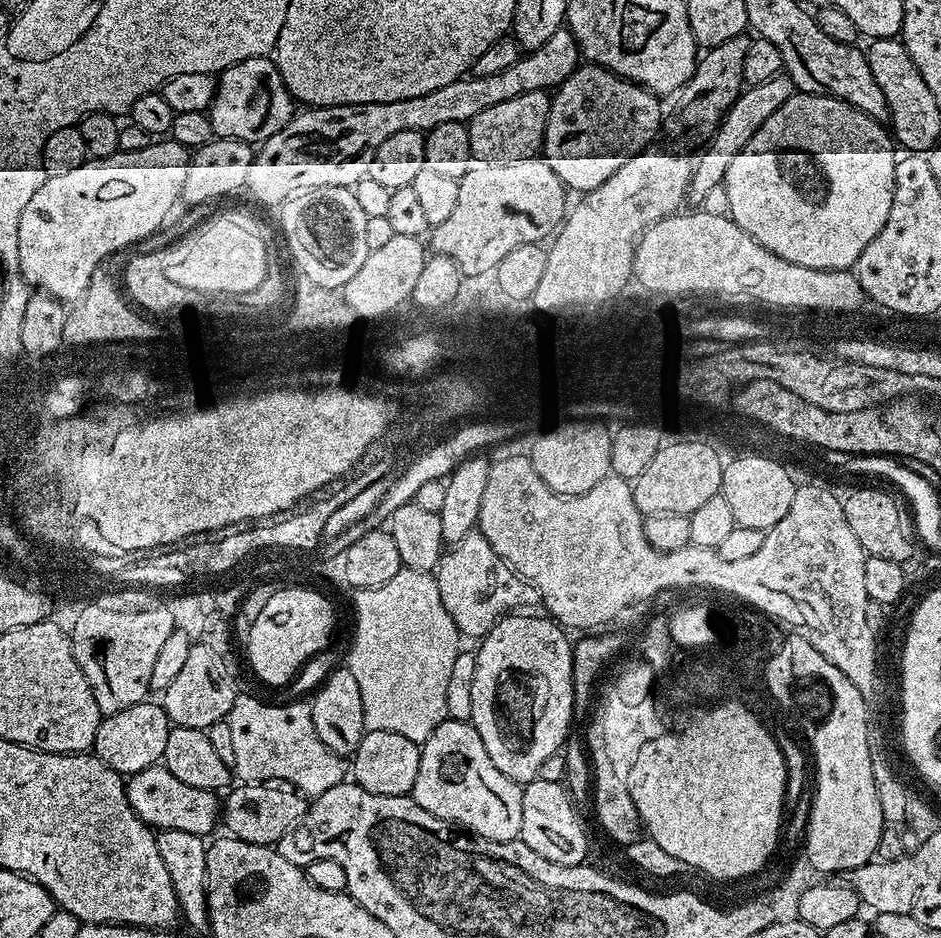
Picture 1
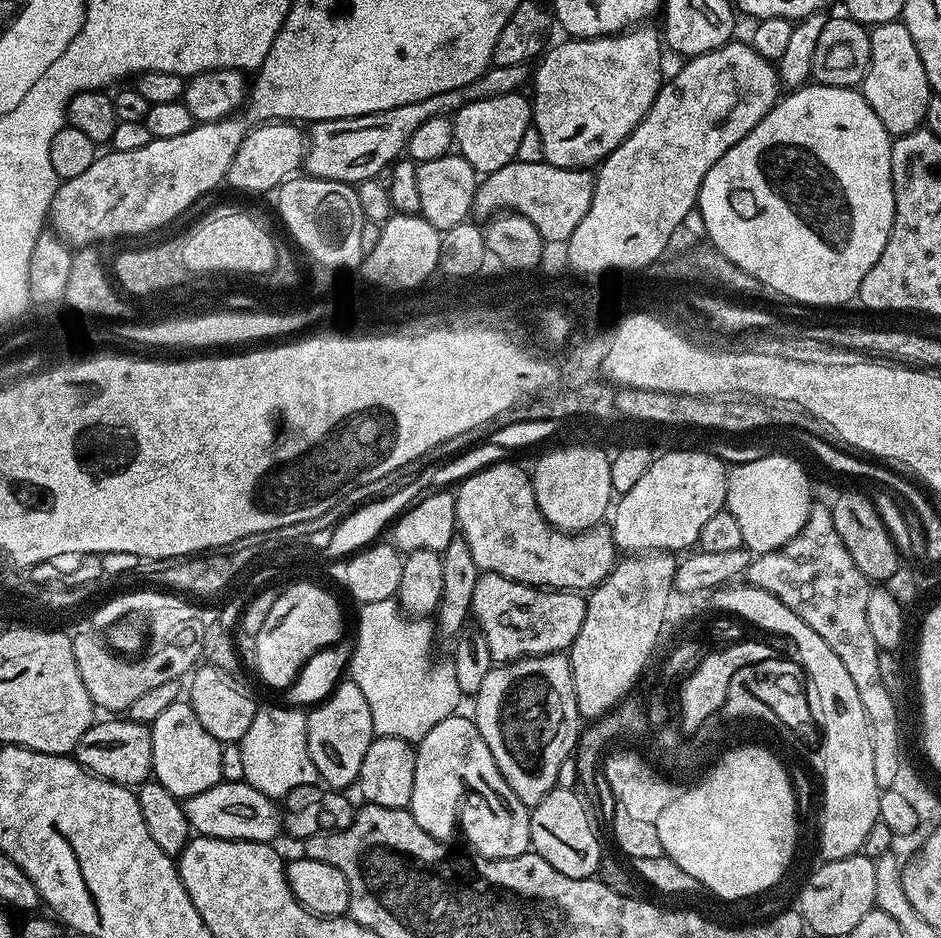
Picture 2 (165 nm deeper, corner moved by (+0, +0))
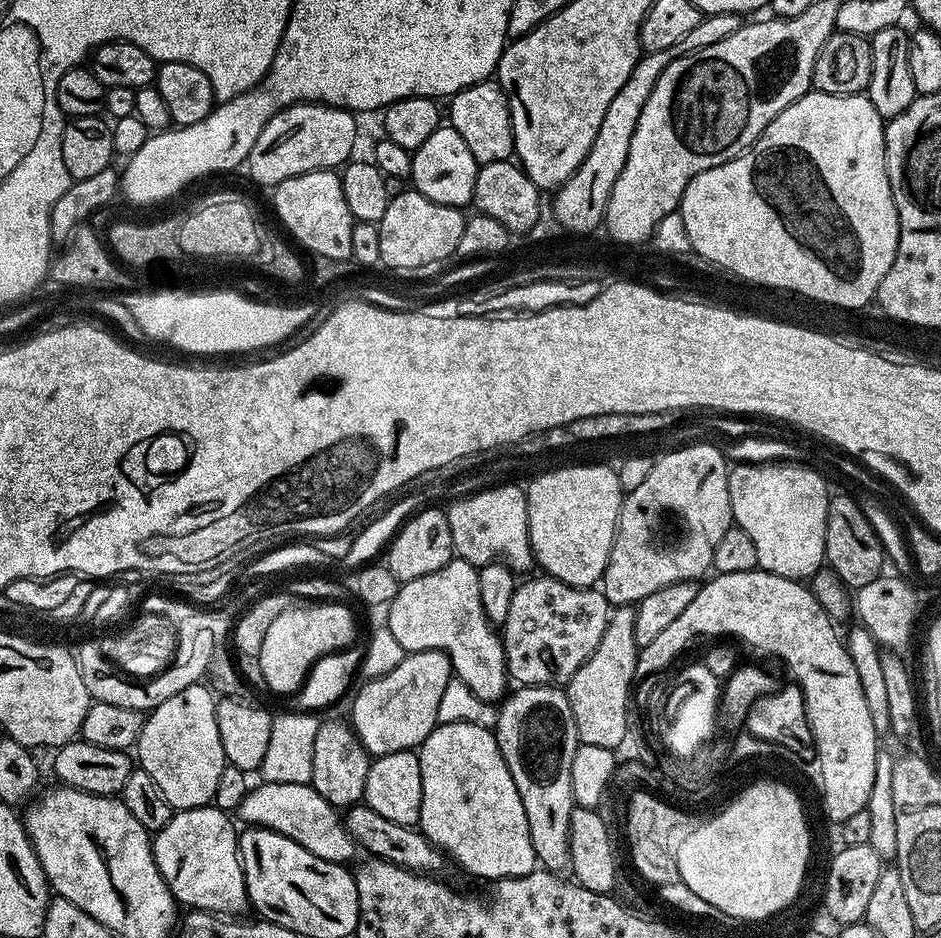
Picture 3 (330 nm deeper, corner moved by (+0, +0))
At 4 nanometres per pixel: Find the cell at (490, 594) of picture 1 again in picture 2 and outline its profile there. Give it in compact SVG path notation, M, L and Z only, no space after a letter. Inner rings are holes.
M481 572L474 582L471 619L486 634L493 665L509 664L523 656L567 653L572 647L582 618L586 618L587 599L576 590L549 590L515 584L510 578L493 572Z

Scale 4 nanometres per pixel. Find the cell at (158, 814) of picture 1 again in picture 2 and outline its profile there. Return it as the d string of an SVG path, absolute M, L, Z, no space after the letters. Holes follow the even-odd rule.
M224 780L210 786L210 790L202 790L202 794L187 797L183 805L188 825L198 836L213 836L223 840L252 840L267 844L275 841L275 836L282 832L282 812L277 801L262 794L262 790L254 790L254 786L244 783L243 780Z

